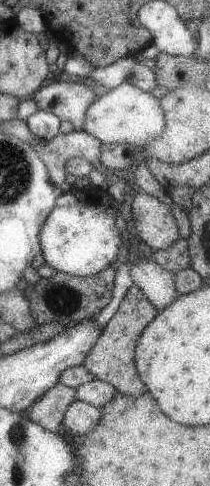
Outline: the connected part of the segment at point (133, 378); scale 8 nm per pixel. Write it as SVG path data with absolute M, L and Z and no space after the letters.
M135 285L129 287L120 301L118 309L102 329L97 343L84 357L82 365L87 368L91 378L112 385L117 392L126 396L137 397L145 393L145 385L141 383L134 364L134 347L143 328L158 314L156 307L143 295Z

